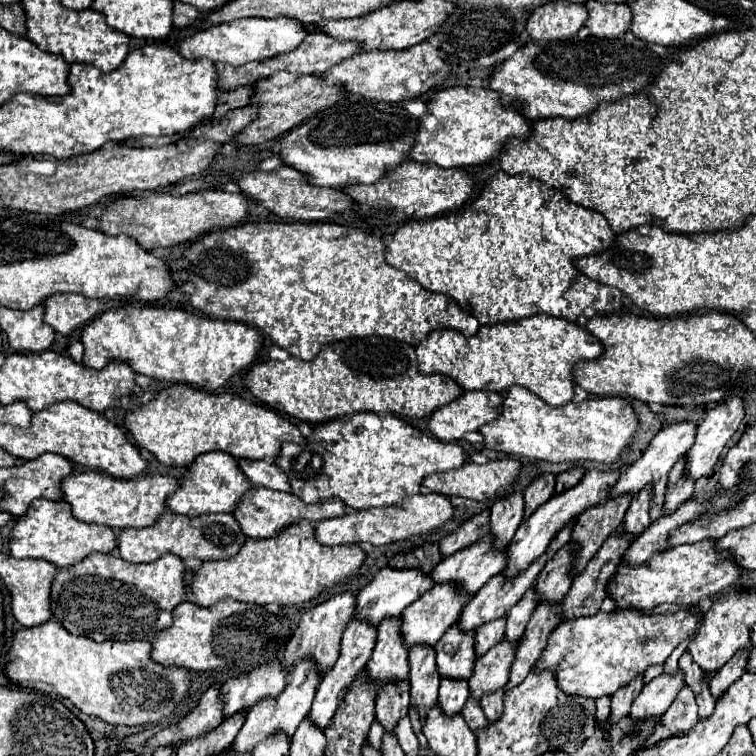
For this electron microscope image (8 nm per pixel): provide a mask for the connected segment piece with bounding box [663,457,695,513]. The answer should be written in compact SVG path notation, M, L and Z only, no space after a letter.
M681 457L681 461L677 461L677 465L673 465L673 469L669 473L663 511L665 513L675 513L681 503L691 499L693 487L695 487L695 481L689 481L685 477L685 457Z

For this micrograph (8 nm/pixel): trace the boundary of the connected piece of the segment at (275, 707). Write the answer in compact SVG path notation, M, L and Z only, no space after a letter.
M305 657L299 665L295 665L295 669L291 671L289 683L285 685L283 693L279 693L277 697L269 697L269 701L263 701L261 705L255 705L249 713L247 713L247 721L241 727L241 731L237 733L235 741L233 741L233 749L237 753L245 753L245 751L253 751L253 747L267 739L271 733L283 729L289 737L293 737L297 725L303 721L303 717L309 715L311 709L311 701L315 697L317 691L317 683L321 681L321 673L317 671L317 665L313 661L313 657Z

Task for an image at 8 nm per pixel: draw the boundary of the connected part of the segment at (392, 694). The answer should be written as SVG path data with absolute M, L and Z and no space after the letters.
M409 679L401 681L401 685L385 685L381 693L377 693L377 719L385 727L385 731L393 733L393 725L407 715L409 707Z

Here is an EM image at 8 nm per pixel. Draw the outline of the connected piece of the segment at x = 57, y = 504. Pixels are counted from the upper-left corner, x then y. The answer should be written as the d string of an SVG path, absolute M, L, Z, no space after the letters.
M35 499L29 505L27 513L21 519L17 519L15 527L11 529L9 553L15 559L33 557L33 559L45 559L53 563L55 567L67 567L71 563L85 559L93 551L113 553L115 551L115 531L103 525L77 521L71 515L71 507L65 501Z

